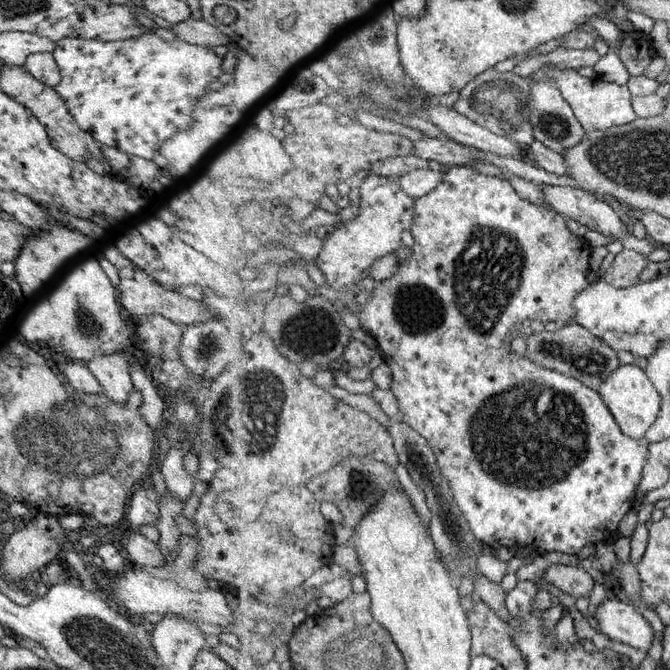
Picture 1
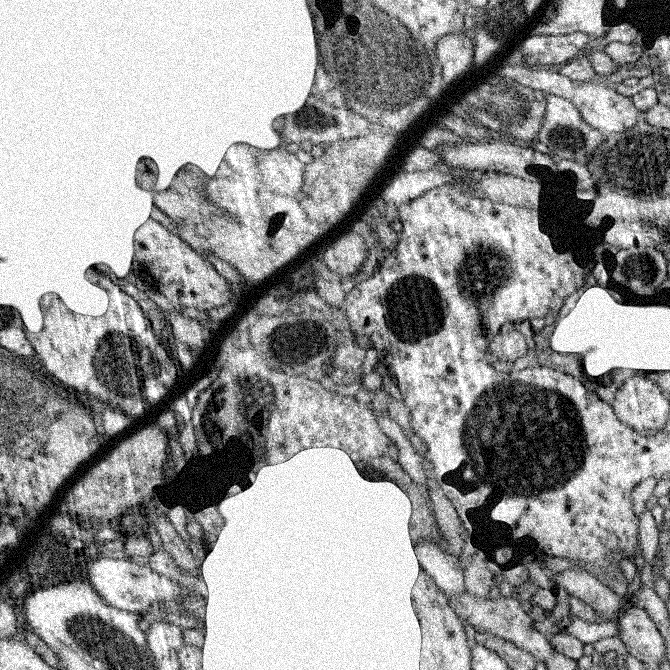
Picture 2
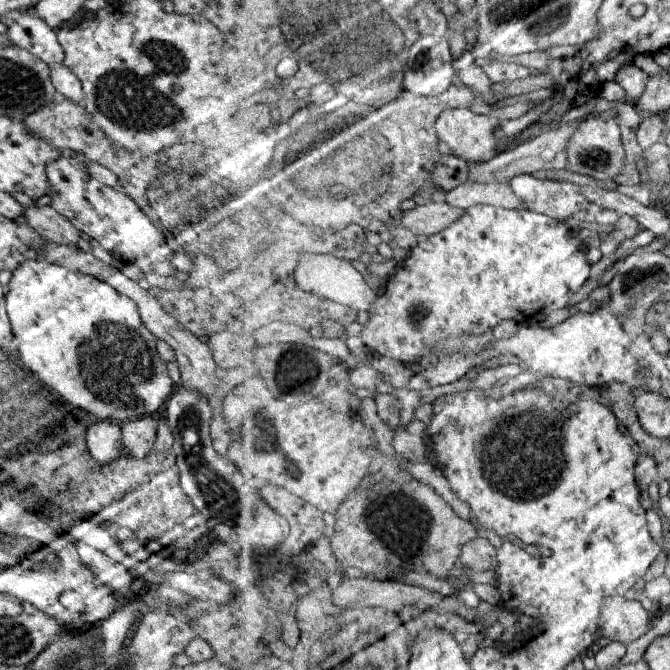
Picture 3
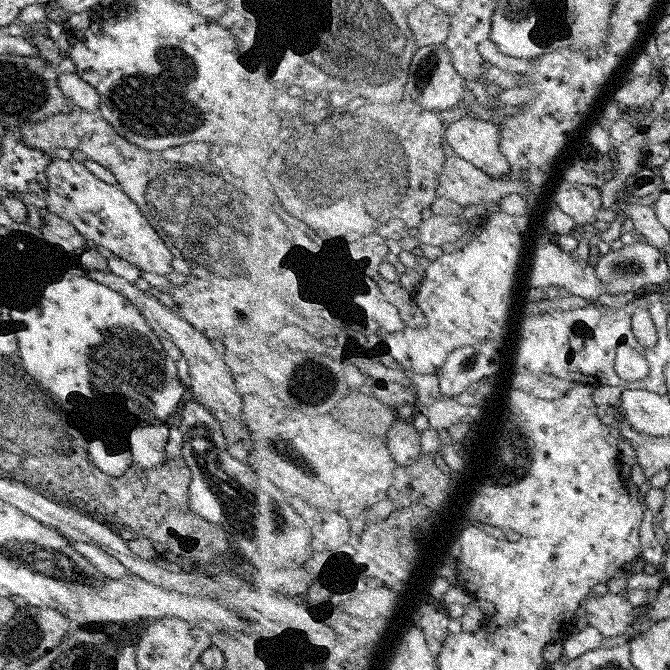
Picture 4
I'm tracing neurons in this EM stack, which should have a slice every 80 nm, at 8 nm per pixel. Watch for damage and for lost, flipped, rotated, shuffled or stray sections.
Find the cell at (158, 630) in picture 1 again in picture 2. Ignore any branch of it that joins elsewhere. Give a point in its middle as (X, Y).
(164, 639)

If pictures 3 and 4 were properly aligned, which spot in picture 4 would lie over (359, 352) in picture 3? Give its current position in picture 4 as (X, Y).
(384, 363)

